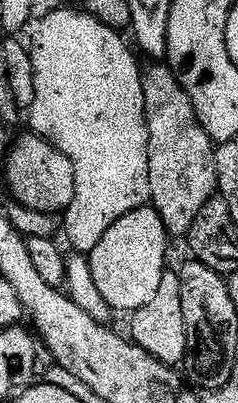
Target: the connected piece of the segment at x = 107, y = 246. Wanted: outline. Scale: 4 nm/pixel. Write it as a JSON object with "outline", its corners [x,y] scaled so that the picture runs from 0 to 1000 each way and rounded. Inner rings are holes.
{"outline":[[[630,506],[508,536],[508,546],[492,546],[492,556],[475,556],[475,566],[424,586],[424,605],[391,615],[374,648],[391,705],[408,705],[424,734],[441,734],[471,772],[563,774],[626,754],[626,742],[676,707],[676,685],[706,658],[702,600],[702,568],[676,536]]]}

